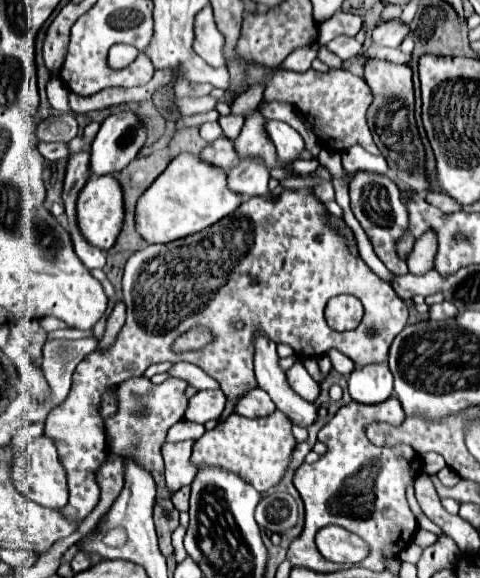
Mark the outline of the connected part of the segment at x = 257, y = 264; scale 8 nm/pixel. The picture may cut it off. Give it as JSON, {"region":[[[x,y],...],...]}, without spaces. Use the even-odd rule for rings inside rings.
{"region":[[[308,188],[302,192],[284,190],[278,196],[266,194],[244,202],[228,218],[222,218],[220,222],[216,222],[216,226],[210,226],[200,234],[192,234],[188,238],[180,238],[180,242],[168,242],[164,246],[150,244],[128,258],[124,268],[124,280],[122,280],[124,302],[128,308],[126,324],[122,326],[116,342],[110,348],[88,354],[88,358],[84,358],[76,366],[68,398],[60,406],[56,406],[46,418],[44,434],[50,440],[54,440],[60,462],[68,474],[70,500],[62,508],[62,514],[66,514],[68,518],[82,520],[98,504],[100,488],[96,484],[96,470],[106,460],[104,420],[100,414],[102,396],[108,392],[108,388],[128,378],[142,376],[146,368],[152,364],[192,362],[220,384],[228,400],[238,402],[242,396],[246,396],[250,390],[256,388],[256,376],[252,364],[256,332],[268,336],[274,342],[290,344],[294,352],[300,356],[322,356],[330,348],[338,348],[342,354],[352,358],[356,366],[384,362],[388,358],[388,346],[392,344],[392,338],[406,326],[408,308],[400,298],[396,298],[392,286],[380,280],[366,266],[366,262],[350,250],[342,230],[332,228],[328,222],[330,222],[328,210],[314,194],[314,190]],[[270,216],[274,218],[274,222],[268,222]],[[332,294],[352,294],[362,302],[364,318],[358,330],[336,332],[328,326],[324,318],[324,308],[328,298],[332,298]],[[232,320],[242,320],[246,328],[242,330],[230,328]],[[198,326],[208,328],[212,332],[212,342],[194,352],[174,352],[172,344],[176,342],[176,338],[182,336],[186,330]],[[368,328],[376,328],[376,334],[368,336]]]}

